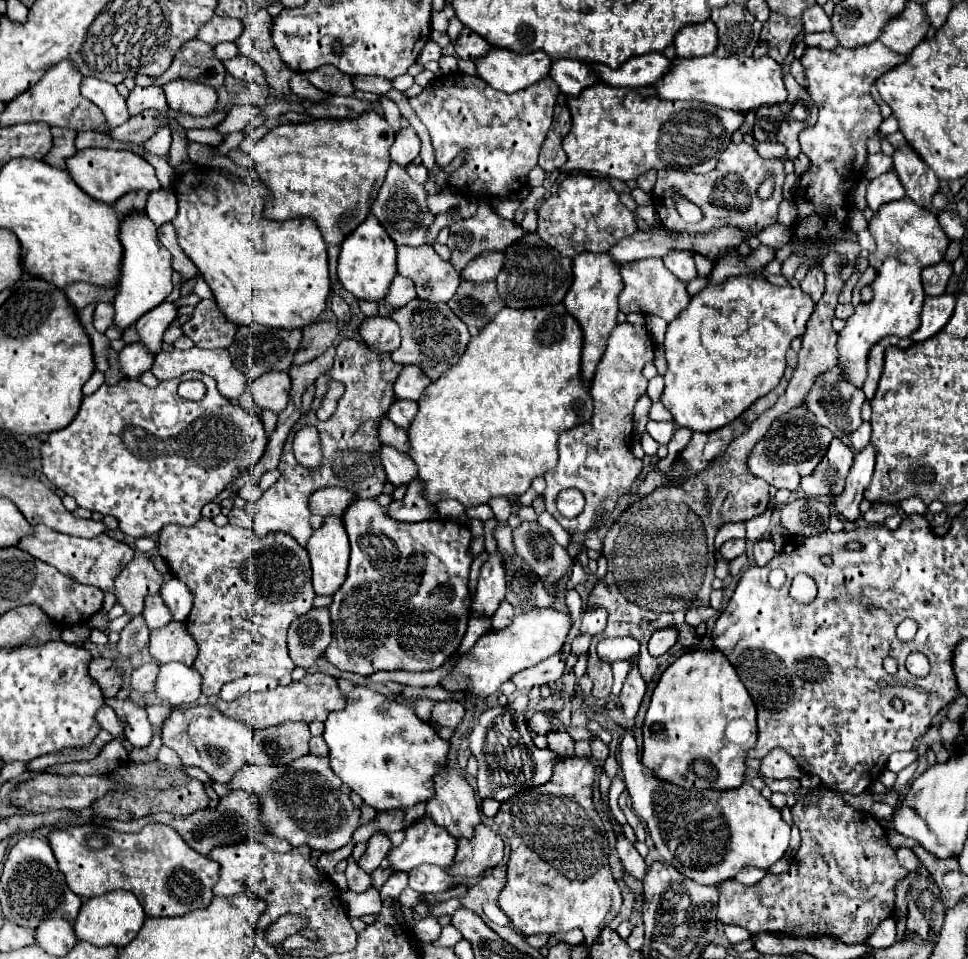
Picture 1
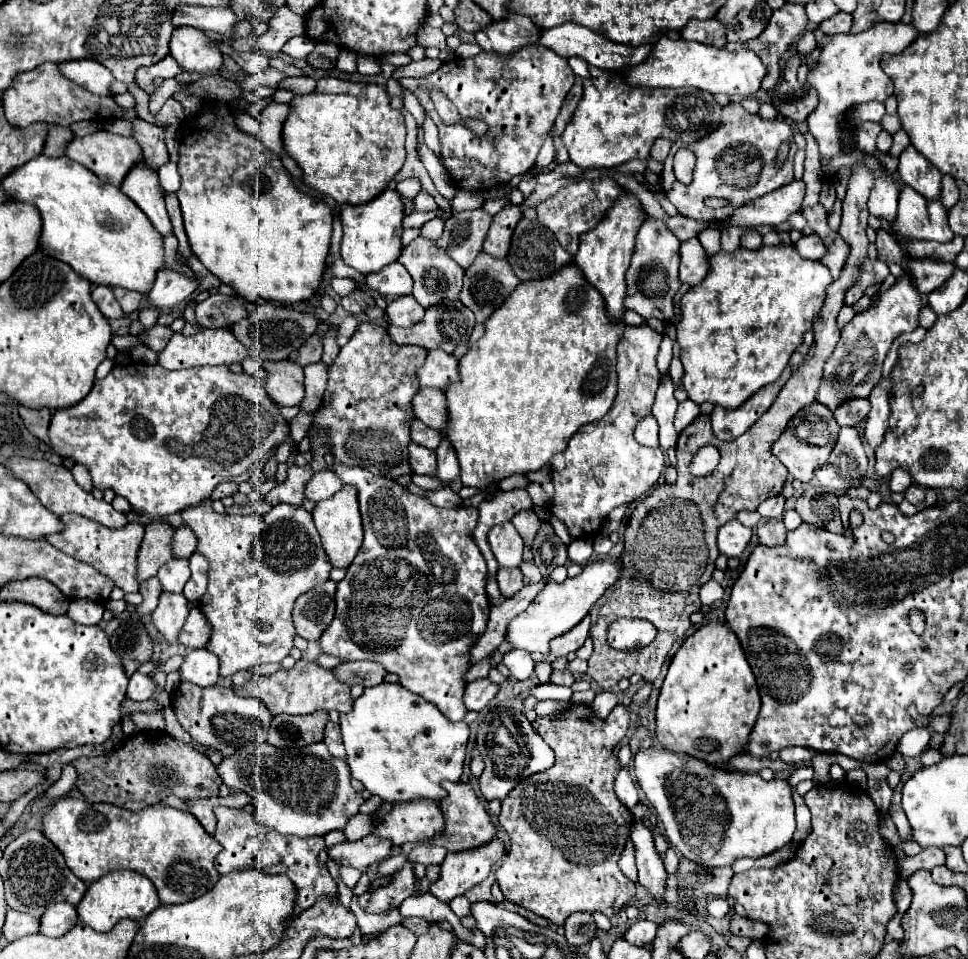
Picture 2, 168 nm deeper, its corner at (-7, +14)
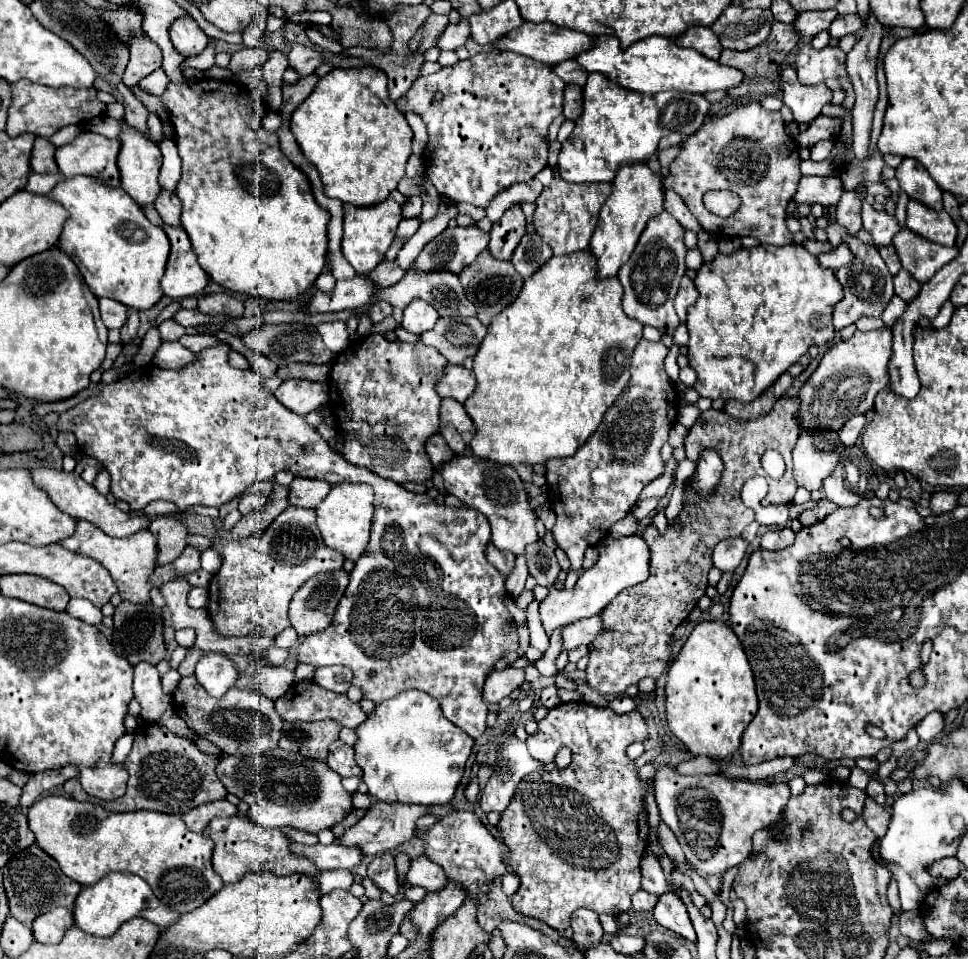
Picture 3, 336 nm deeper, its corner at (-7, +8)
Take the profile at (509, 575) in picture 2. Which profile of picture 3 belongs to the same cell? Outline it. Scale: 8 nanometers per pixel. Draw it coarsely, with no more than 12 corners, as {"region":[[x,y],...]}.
{"region":[[489,542],[485,554],[495,568],[511,574],[513,552],[499,550]]}

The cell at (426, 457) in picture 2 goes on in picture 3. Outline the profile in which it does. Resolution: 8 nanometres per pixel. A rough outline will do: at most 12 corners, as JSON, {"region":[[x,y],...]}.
{"region":[[461,454],[441,472],[449,494],[487,516],[515,556],[537,514],[513,466]]}

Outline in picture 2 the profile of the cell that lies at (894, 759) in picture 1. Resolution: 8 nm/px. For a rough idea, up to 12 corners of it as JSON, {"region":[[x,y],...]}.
{"region":[[927,728],[909,730],[897,750],[915,758],[929,744]]}

